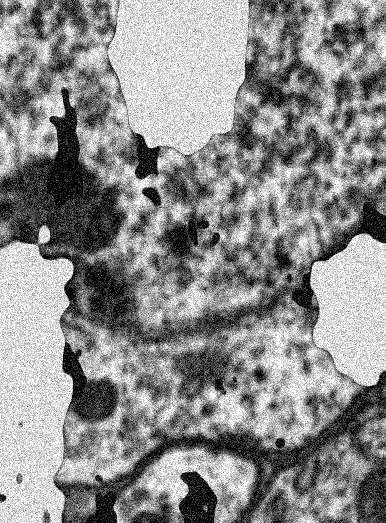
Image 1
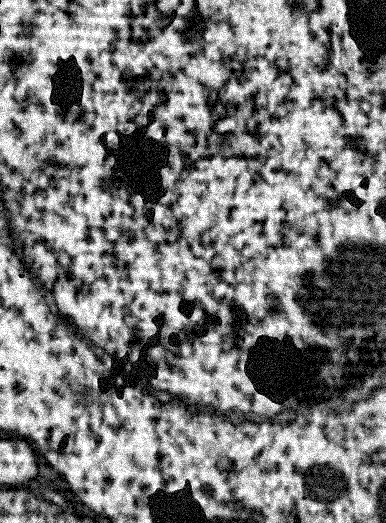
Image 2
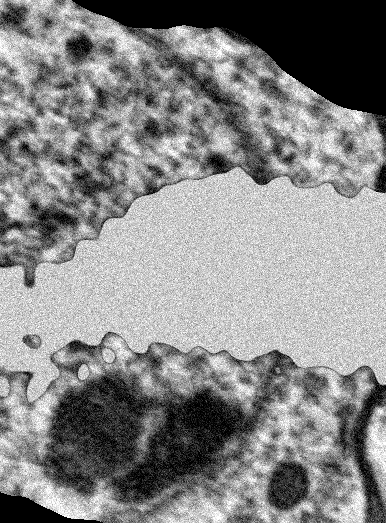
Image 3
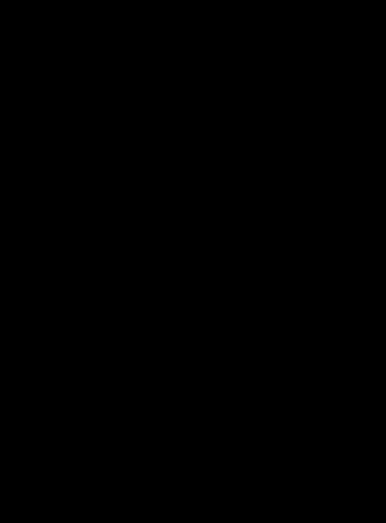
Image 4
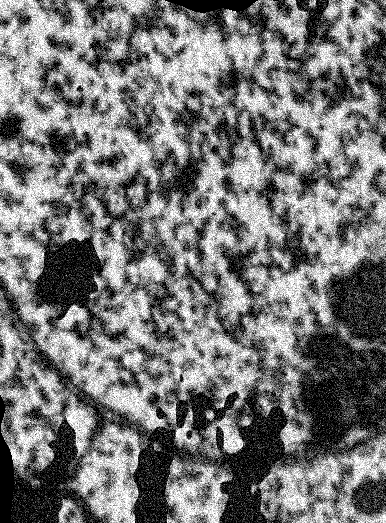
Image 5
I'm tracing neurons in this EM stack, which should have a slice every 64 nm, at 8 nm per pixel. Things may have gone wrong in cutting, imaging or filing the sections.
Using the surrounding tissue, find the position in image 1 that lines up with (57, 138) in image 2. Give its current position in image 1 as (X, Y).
(362, 58)

